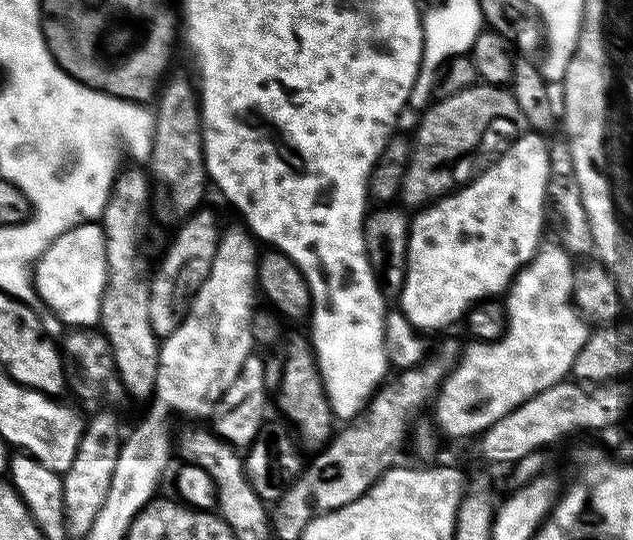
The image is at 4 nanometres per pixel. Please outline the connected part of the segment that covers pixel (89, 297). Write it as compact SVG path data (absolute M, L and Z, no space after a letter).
M93 222L77 227L62 234L36 262L35 287L40 299L49 303L66 325L89 330L99 321L101 295L105 292L105 236Z

